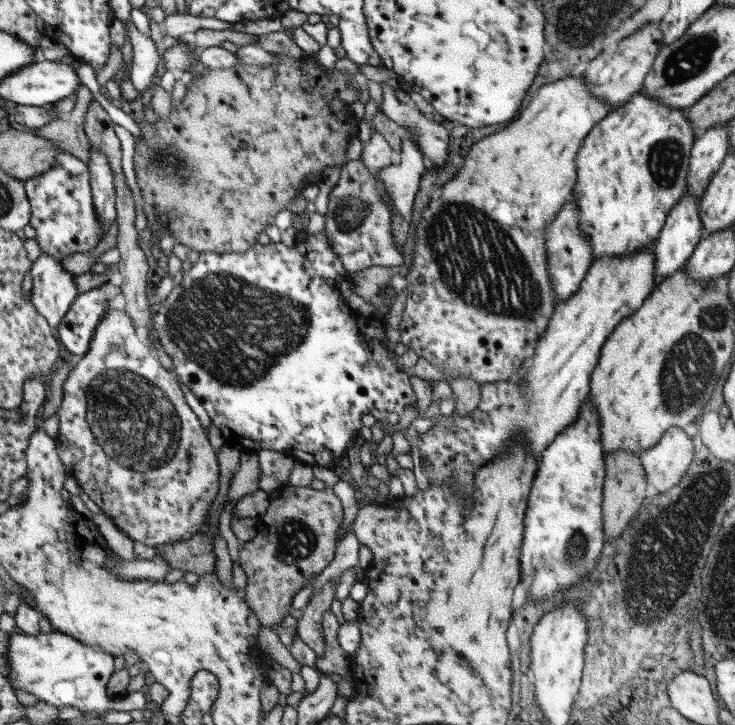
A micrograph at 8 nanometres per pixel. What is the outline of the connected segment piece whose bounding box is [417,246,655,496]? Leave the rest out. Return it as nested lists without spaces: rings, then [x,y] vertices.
[[[652,247],[638,248],[624,256],[602,256],[593,260],[577,290],[565,300],[556,304],[547,326],[537,339],[534,355],[529,367],[519,372],[515,382],[501,381],[499,383],[481,383],[479,403],[471,413],[464,417],[451,413],[450,416],[441,416],[427,432],[419,434],[417,452],[420,465],[426,473],[428,484],[440,484],[446,480],[454,480],[458,492],[462,496],[472,494],[473,475],[486,462],[494,460],[500,454],[510,438],[518,438],[524,442],[526,450],[539,460],[547,445],[567,426],[575,422],[580,406],[586,400],[589,392],[589,375],[597,364],[601,345],[613,332],[613,329],[624,318],[633,314],[638,306],[655,286],[653,274],[654,254]]]

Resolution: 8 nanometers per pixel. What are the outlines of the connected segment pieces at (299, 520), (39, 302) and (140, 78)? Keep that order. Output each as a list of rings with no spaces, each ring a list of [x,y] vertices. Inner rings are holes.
[[[319,466],[315,468],[315,478],[323,482],[323,491],[285,485],[279,496],[271,498],[263,513],[261,524],[265,532],[257,532],[251,540],[243,541],[243,548],[239,546],[237,562],[246,574],[245,605],[263,628],[279,626],[288,615],[293,595],[313,581],[334,557],[337,529],[343,519],[340,500],[332,493],[332,486],[339,478],[332,468]],[[243,554],[251,568],[243,566]]]
[[[42,254],[30,265],[32,285],[29,290],[29,299],[34,309],[47,321],[49,328],[57,328],[63,315],[69,310],[73,299],[76,297],[75,275],[62,269],[61,264],[53,258]]]
[[[131,21],[124,24],[124,30],[132,50],[129,79],[136,90],[143,93],[151,84],[159,57],[153,40],[139,32]]]

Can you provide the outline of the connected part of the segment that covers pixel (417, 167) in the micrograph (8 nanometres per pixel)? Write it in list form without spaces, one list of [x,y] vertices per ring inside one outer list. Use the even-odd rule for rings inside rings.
[[[407,132],[400,138],[399,161],[377,171],[376,178],[385,190],[392,191],[393,206],[407,222],[412,213],[411,206],[415,202],[418,188],[421,186],[425,166],[423,156],[413,147],[412,139]]]

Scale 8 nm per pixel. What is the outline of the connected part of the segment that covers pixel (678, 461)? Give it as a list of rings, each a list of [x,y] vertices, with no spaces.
[[[679,427],[668,428],[651,448],[638,453],[649,492],[665,492],[675,486],[684,477],[693,453],[692,439]]]

